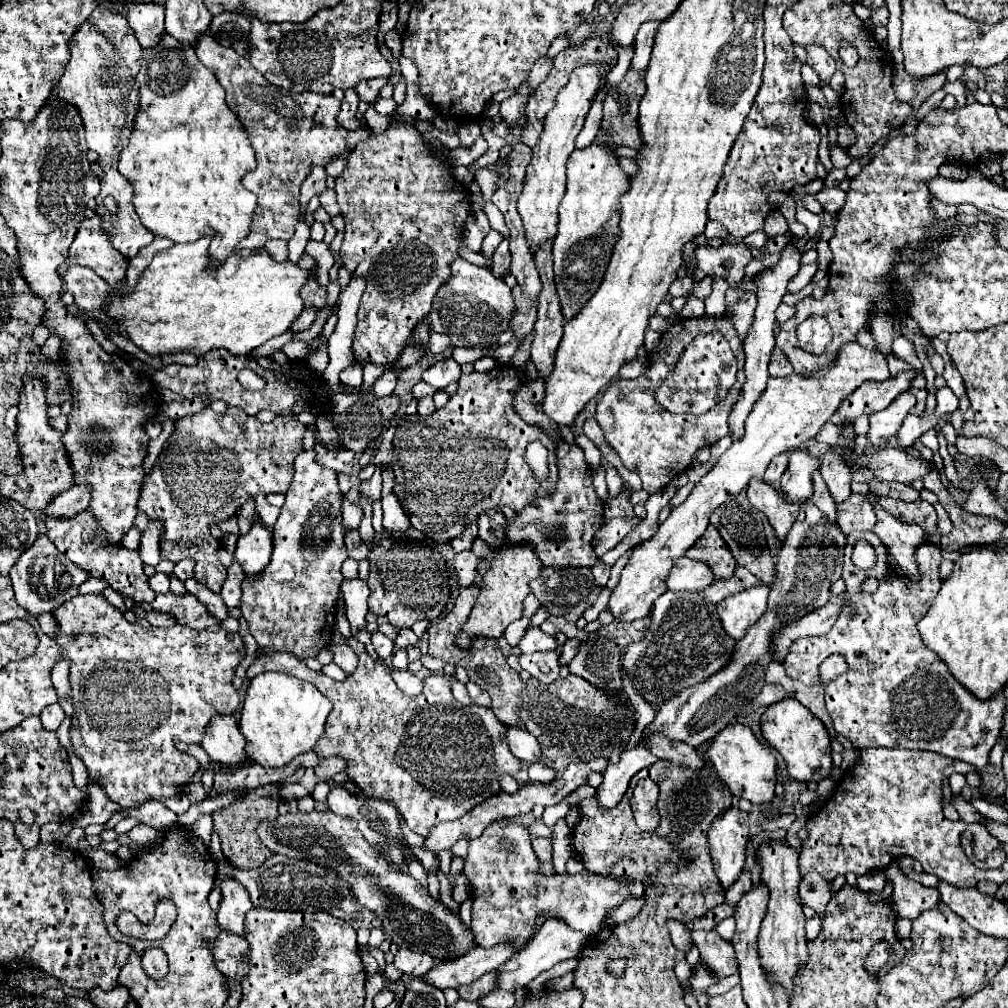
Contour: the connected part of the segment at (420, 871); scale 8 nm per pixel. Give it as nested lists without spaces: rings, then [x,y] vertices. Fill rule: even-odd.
[[[411,863],[407,869],[405,867],[397,867],[399,871],[407,871],[409,875],[413,875],[415,879],[419,879],[419,883],[421,885],[427,885],[427,881],[425,881],[425,877],[427,877],[427,873],[425,873],[425,869],[423,869],[423,865],[419,865],[419,863]]]

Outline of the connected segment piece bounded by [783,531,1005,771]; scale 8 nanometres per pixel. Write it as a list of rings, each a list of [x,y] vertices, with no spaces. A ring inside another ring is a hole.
[[[853,531],[847,535],[847,545],[845,545],[845,565],[843,565],[843,579],[847,583],[847,593],[851,597],[851,603],[845,605],[841,617],[837,623],[831,627],[827,635],[821,637],[807,637],[807,639],[797,639],[789,651],[789,655],[783,661],[783,667],[791,679],[797,679],[805,685],[817,685],[819,683],[819,665],[825,657],[833,653],[841,653],[847,663],[849,671],[843,673],[839,679],[831,681],[825,687],[825,705],[831,717],[831,723],[835,727],[837,735],[847,737],[857,749],[865,747],[901,747],[901,749],[923,749],[923,751],[933,751],[939,755],[947,755],[951,759],[959,759],[965,763],[975,765],[977,771],[983,771],[983,767],[989,763],[989,751],[999,739],[999,729],[1003,721],[1003,711],[1005,703],[997,695],[991,699],[977,699],[971,691],[967,691],[965,685],[957,683],[953,675],[949,675],[949,667],[937,659],[935,651],[929,651],[925,643],[921,643],[921,635],[917,631],[919,619],[925,617],[929,611],[933,599],[937,597],[937,591],[941,589],[941,575],[939,575],[939,563],[941,563],[941,545],[939,543],[925,543],[917,549],[917,565],[921,581],[911,583],[899,575],[895,575],[893,583],[883,581],[883,573],[889,571],[887,557],[883,543],[873,531],[867,531],[863,535],[865,539],[873,539],[877,563],[871,569],[859,569],[851,561],[851,551],[855,541],[859,539],[859,533]],[[865,577],[877,577],[879,579],[879,591],[873,595],[861,593],[859,585]]]

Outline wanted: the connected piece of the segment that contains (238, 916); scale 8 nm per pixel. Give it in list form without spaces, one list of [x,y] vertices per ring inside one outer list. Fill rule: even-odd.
[[[227,879],[221,885],[223,899],[217,911],[217,923],[223,931],[245,937],[245,915],[253,909],[247,889],[235,879]]]

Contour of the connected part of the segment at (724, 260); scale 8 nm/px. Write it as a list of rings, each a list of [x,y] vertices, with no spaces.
[[[745,245],[699,247],[699,269],[707,275],[725,279],[731,287],[739,287],[745,265],[753,259]]]

